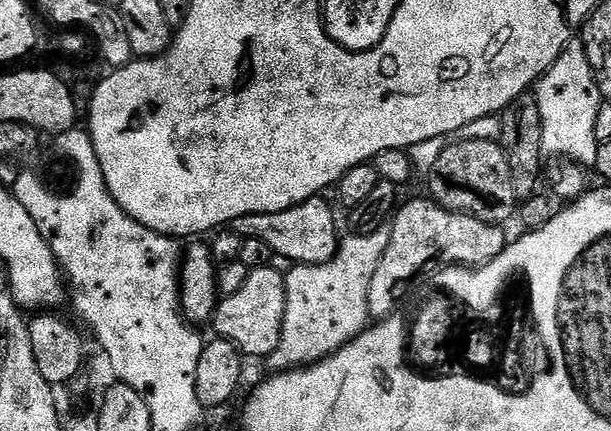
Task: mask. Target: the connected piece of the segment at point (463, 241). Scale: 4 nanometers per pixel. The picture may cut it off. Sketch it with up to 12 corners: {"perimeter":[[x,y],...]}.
{"perimeter":[[423,198],[389,221],[368,310],[385,320],[425,268],[487,264],[505,227]]}

